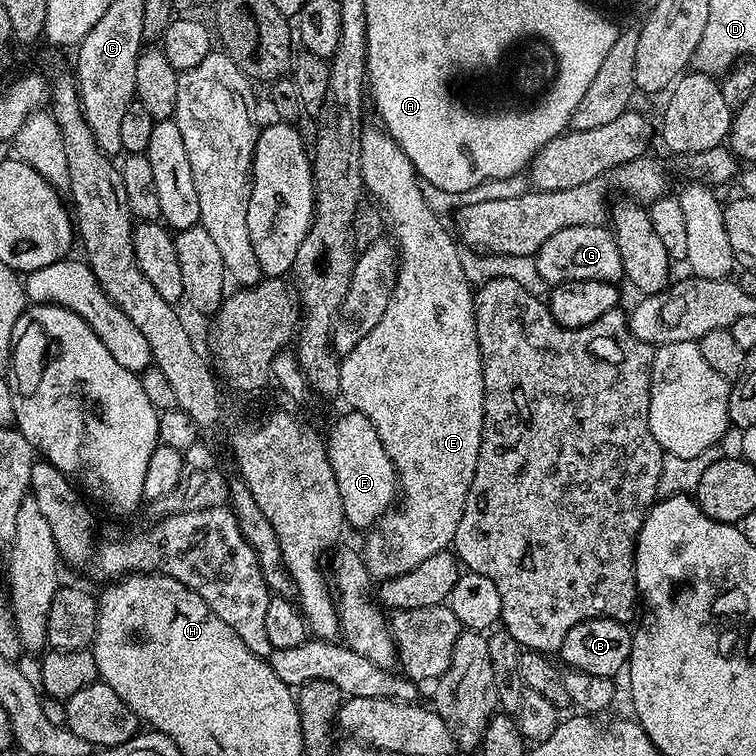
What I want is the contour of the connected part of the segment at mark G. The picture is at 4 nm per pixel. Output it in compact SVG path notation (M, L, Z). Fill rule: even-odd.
M595 224L594 226L570 226L566 230L558 230L558 234L546 238L542 246L536 251L536 269L541 281L548 286L574 282L575 280L607 280L620 282L624 280L624 267L622 266L622 254L618 248L616 234L611 227Z

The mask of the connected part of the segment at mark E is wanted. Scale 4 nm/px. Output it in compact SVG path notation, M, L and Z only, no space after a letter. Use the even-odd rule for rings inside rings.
M379 127L376 128L363 129L360 132L362 182L365 193L375 201L380 211L384 213L387 231L396 245L398 253L396 285L394 286L394 294L386 306L386 314L382 314L382 318L378 318L378 326L374 326L374 330L370 330L370 334L366 334L366 338L362 338L362 342L358 342L358 346L354 346L354 350L350 350L350 354L346 354L340 360L340 396L348 403L347 407L351 411L361 412L366 414L366 418L370 418L374 430L378 430L378 438L382 438L382 446L386 446L386 454L390 454L396 467L402 503L395 510L380 517L378 521L380 533L372 530L365 535L369 536L364 540L364 556L362 555L364 571L373 581L383 582L414 570L414 566L422 566L422 562L426 562L426 558L430 558L430 554L438 554L451 545L454 534L458 530L458 522L462 518L466 494L474 482L474 474L478 466L478 450L484 437L484 367L482 366L478 334L476 333L474 284L471 284L473 281L470 279L465 257L463 255L460 257L461 245L450 228L450 233L448 233L447 226L443 224L445 221L435 212L432 212L430 205L427 204L427 199L423 197L421 181L416 175L416 168L410 162L410 158L405 154L403 148L388 135L387 131L381 130Z

